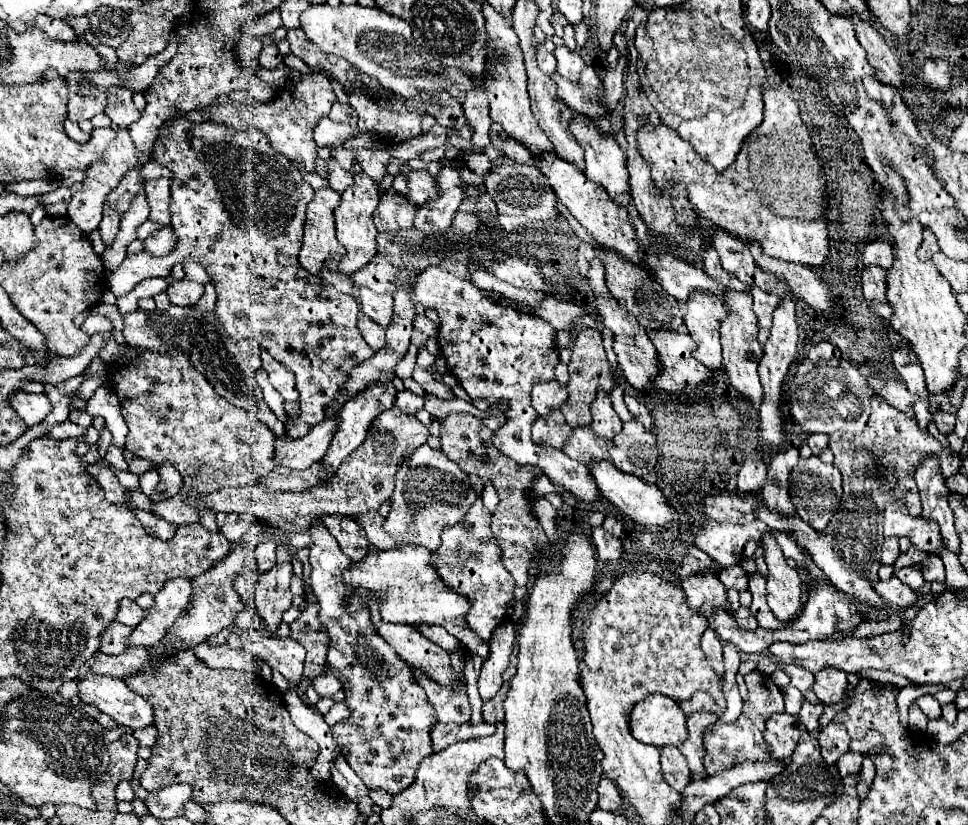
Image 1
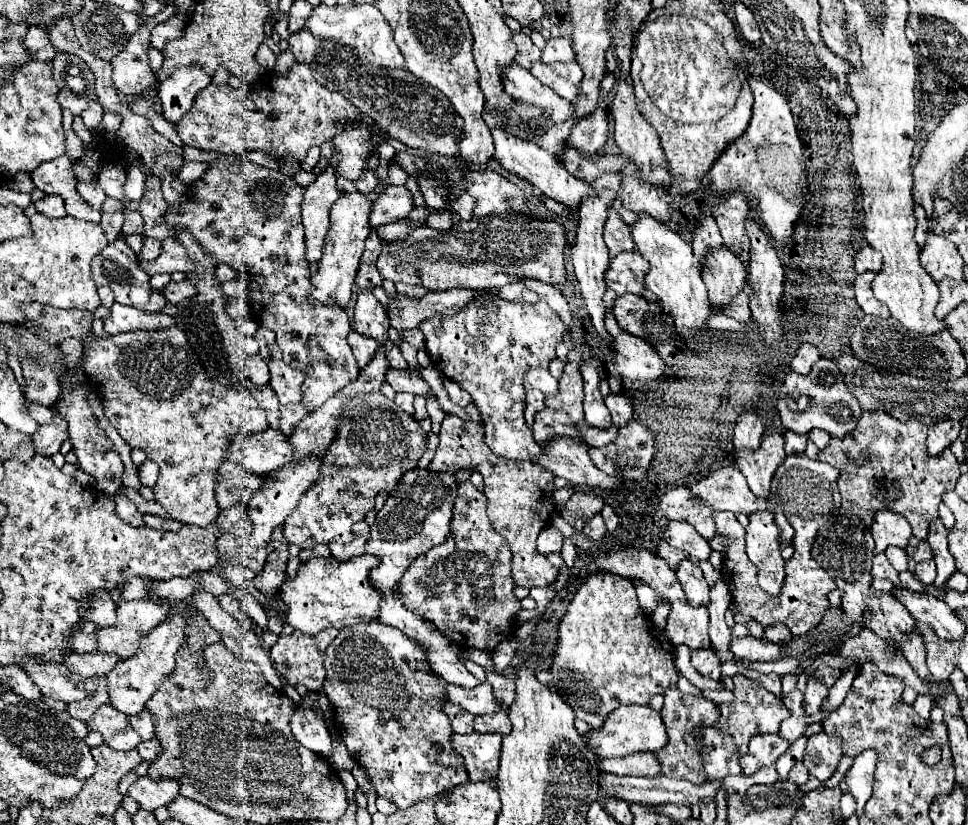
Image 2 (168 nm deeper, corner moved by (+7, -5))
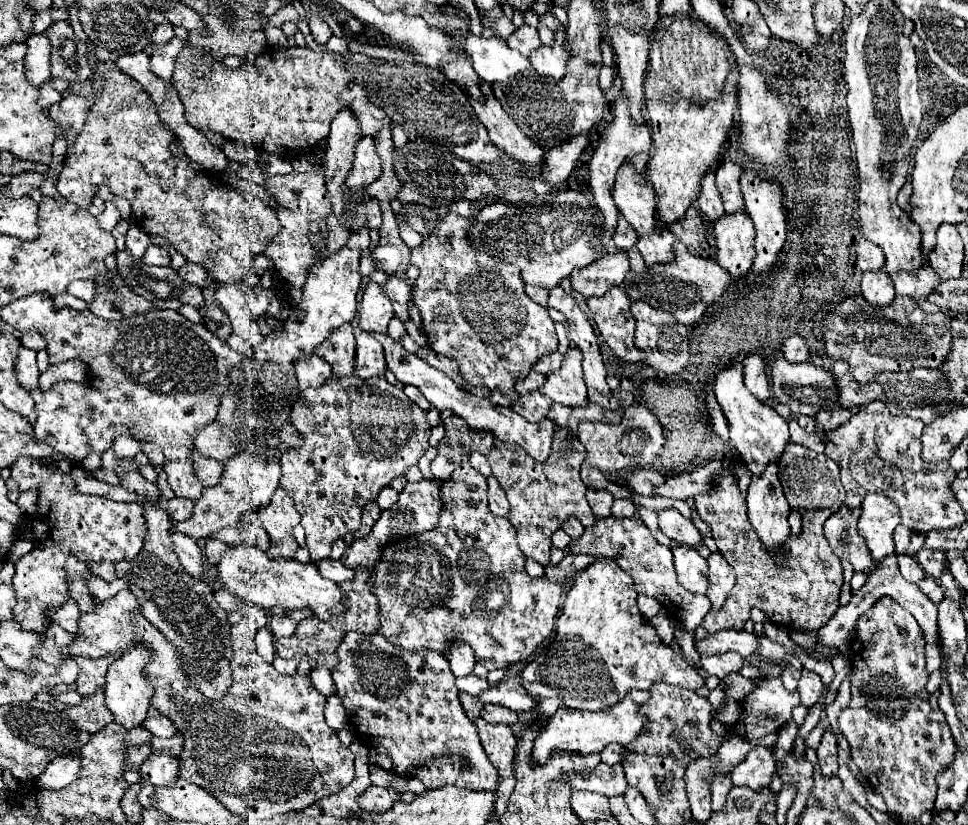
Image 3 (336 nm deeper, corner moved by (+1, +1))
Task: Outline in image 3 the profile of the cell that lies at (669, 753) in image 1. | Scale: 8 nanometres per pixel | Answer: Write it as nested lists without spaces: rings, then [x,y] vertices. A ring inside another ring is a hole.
[[[607,745],[607,749],[601,751],[601,761],[607,765],[623,763],[623,759],[625,759],[625,751],[619,745]]]

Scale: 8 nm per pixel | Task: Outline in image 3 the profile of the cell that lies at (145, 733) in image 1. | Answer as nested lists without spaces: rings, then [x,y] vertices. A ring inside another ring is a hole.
[[[179,733],[173,735],[173,737],[169,737],[169,739],[157,739],[157,737],[151,739],[151,749],[153,749],[153,753],[165,751],[165,753],[169,753],[169,755],[173,755],[173,757],[179,757],[181,747],[183,747],[183,737],[181,737]]]

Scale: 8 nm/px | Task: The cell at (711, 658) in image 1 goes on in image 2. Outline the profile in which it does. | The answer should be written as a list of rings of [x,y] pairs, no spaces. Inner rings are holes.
[[[697,649],[697,651],[693,651],[691,653],[691,663],[701,675],[711,677],[713,681],[721,679],[721,661],[711,649]]]

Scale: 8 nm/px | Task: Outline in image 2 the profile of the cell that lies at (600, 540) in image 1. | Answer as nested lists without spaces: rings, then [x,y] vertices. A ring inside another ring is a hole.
[[[597,513],[593,519],[585,521],[585,527],[583,527],[583,531],[585,531],[585,533],[591,537],[591,539],[595,539],[595,541],[603,539],[603,537],[607,535],[607,527],[605,527],[605,523],[603,523],[603,517],[601,517],[601,513]]]

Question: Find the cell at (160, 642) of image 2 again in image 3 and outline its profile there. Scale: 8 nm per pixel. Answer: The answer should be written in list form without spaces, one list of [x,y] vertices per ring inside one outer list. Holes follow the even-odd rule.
[[[137,643],[135,647],[127,649],[127,653],[121,655],[121,659],[117,659],[115,663],[111,663],[109,671],[107,671],[107,685],[105,685],[105,703],[109,707],[109,711],[115,715],[115,721],[119,725],[123,725],[125,729],[133,729],[139,727],[147,715],[151,697],[153,697],[153,689],[151,683],[145,675],[145,667],[151,661],[151,647],[147,643]]]

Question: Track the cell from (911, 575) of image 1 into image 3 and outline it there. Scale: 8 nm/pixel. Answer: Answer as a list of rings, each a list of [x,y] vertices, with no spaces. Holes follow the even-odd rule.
[[[931,577],[921,579],[921,581],[919,581],[919,589],[921,589],[933,603],[937,603],[937,601],[943,599],[943,589],[941,589],[941,585],[939,585],[935,579],[931,579]]]

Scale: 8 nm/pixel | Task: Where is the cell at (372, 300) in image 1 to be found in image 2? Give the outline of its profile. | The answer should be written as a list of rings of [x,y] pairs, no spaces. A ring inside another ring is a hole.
[[[359,291],[357,295],[355,313],[353,313],[353,329],[365,337],[375,339],[381,345],[389,339],[387,311],[371,291]]]

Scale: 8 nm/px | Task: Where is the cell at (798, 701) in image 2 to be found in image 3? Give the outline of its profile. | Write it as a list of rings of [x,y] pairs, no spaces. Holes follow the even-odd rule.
[[[787,665],[785,671],[783,671],[783,675],[781,675],[783,687],[785,687],[787,691],[797,691],[797,681],[799,681],[799,677],[801,677],[801,671],[791,669],[791,665]]]

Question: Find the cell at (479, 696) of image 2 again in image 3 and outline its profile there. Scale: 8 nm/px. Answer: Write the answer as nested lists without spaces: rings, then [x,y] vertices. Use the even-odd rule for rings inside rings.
[[[511,677],[505,681],[499,681],[495,685],[491,685],[489,689],[485,689],[483,693],[479,693],[479,699],[483,703],[493,703],[493,705],[501,705],[507,707],[515,713],[527,713],[535,707],[535,699],[523,689],[521,679],[519,677]]]

